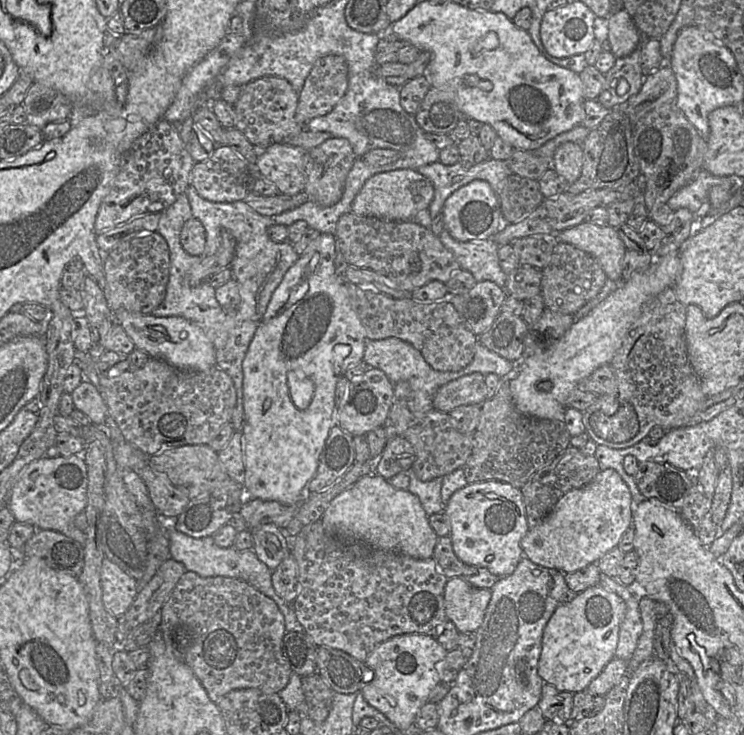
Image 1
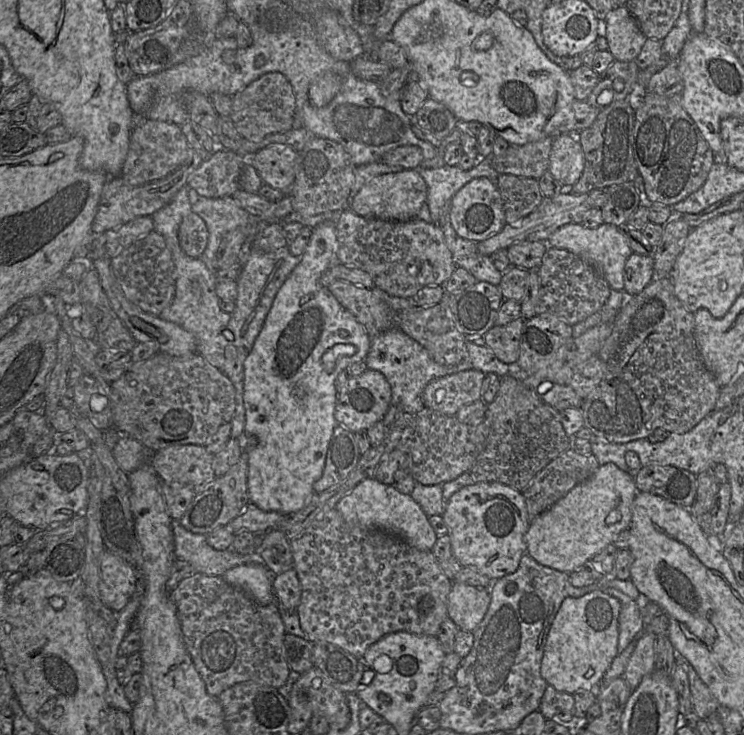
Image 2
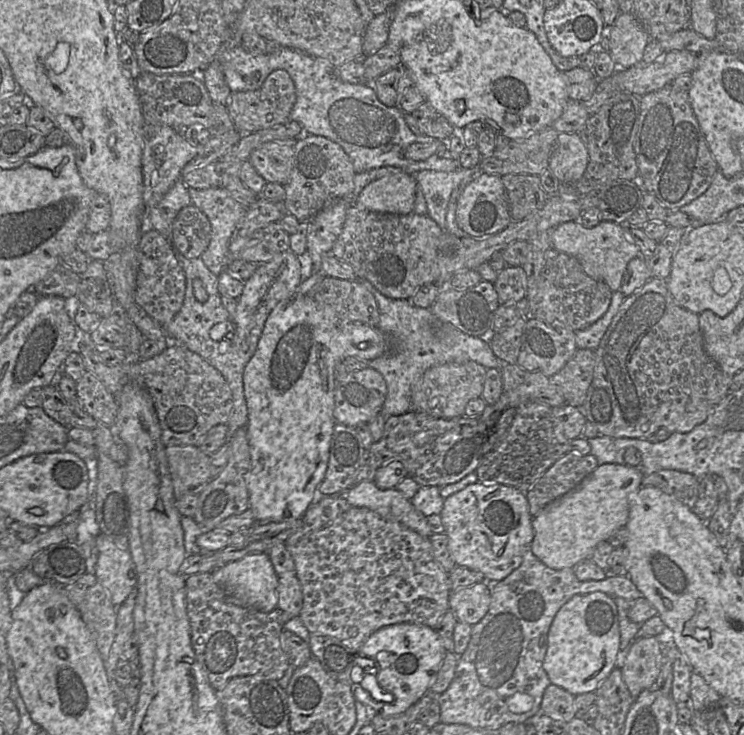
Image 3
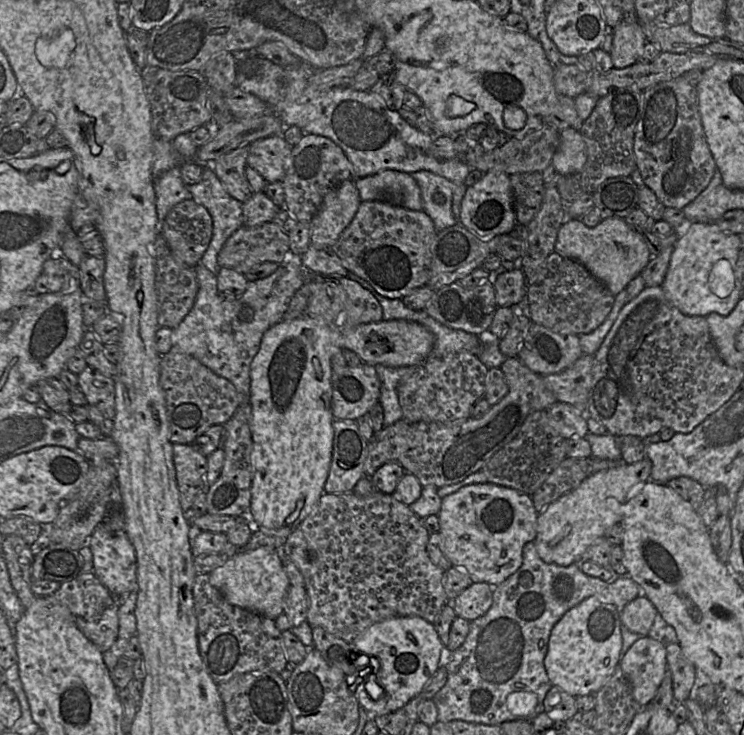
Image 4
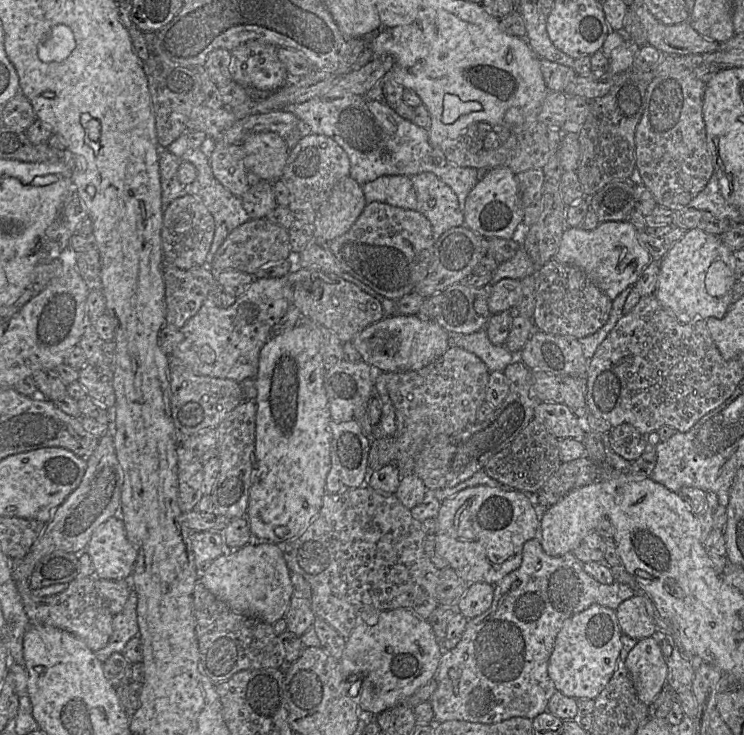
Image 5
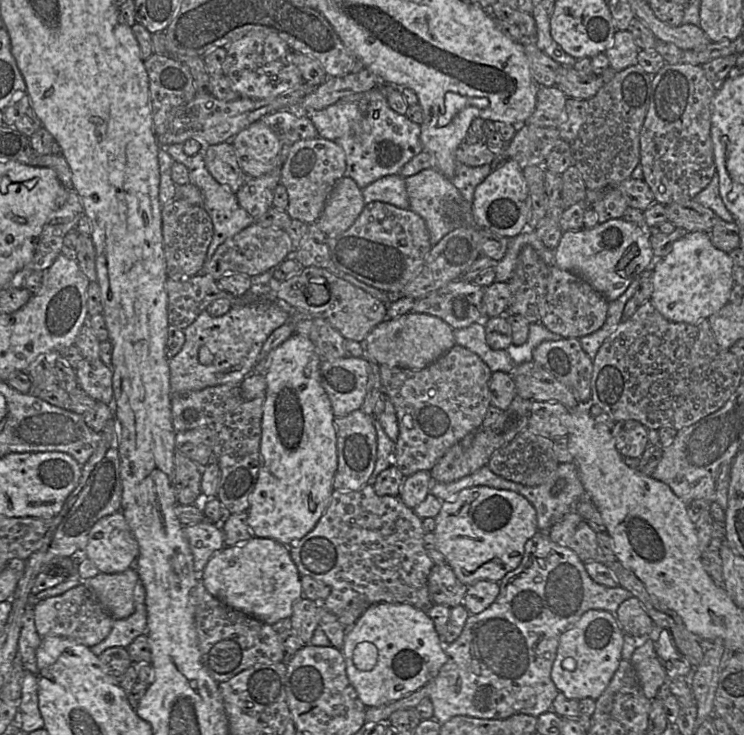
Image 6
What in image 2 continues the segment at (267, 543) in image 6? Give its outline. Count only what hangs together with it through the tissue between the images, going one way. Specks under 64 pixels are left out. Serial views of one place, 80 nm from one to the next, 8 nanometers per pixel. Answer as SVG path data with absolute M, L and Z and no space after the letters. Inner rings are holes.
M238 565L227 570L222 577L228 584L246 593L258 605L276 603L273 579L265 565Z

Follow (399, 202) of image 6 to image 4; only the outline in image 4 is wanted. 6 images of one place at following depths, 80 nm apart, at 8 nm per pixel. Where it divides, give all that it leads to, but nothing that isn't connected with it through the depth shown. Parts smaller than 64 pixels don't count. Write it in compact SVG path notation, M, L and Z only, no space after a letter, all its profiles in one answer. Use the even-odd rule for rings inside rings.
M385 169L376 174L355 179L361 201L382 200L384 192L398 193L403 207L423 210L420 187L407 172Z

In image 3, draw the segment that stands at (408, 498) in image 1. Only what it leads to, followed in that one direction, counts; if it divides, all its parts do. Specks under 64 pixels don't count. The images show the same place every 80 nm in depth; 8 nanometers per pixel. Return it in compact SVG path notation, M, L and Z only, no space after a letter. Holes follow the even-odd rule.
M363 481L348 489L345 499L352 506L372 510L384 518L403 524L423 537L430 538L432 535L427 517L396 488L380 489L374 481Z

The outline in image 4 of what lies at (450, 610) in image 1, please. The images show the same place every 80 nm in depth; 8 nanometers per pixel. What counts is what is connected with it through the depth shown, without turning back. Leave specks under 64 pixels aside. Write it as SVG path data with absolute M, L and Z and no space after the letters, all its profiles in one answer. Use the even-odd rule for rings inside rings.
M484 582L472 583L452 601L456 615L468 621L483 616L492 605L493 587Z

